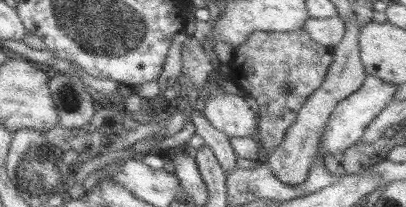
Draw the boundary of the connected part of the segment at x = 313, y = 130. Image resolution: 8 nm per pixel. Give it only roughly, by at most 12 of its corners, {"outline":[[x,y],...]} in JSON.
{"outline":[[347,22],[318,89],[262,159],[286,186],[304,182],[339,101],[364,81]]}

